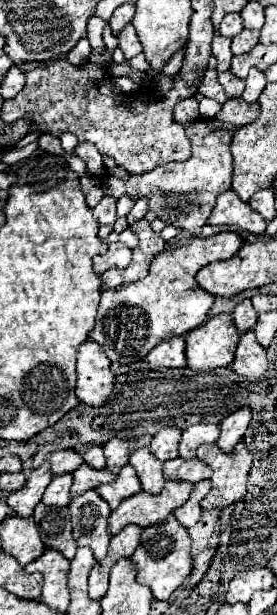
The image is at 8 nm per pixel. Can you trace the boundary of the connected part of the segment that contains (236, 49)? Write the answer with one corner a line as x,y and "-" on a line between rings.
243,29
235,39
233,39
233,55
241,55
247,53
251,47
255,47
259,43
259,31
247,31

